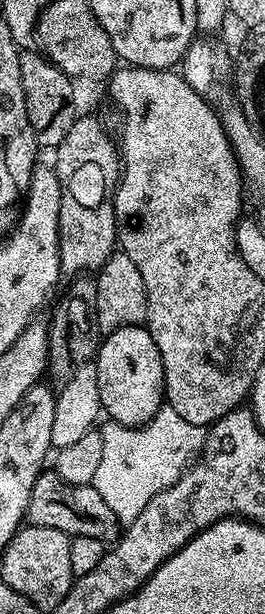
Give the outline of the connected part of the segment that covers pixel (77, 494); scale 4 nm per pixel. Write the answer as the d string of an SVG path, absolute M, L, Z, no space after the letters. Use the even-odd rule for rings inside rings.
M53 468L42 469L35 480L35 488L31 488L27 522L30 526L59 528L59 532L74 538L95 536L95 540L103 540L107 544L116 542L123 530L122 523L117 521L115 512L107 508L103 496L99 496L99 492L92 484L87 486L67 484Z

